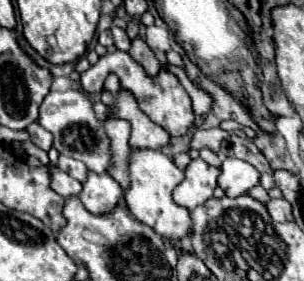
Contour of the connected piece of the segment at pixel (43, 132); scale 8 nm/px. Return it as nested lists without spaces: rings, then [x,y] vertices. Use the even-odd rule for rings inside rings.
[[[31,123],[31,125],[27,127],[27,131],[29,131],[29,135],[31,135],[33,145],[37,145],[37,147],[43,149],[43,151],[49,151],[49,149],[51,149],[53,137],[51,137],[51,133],[49,133],[47,129],[43,129],[39,123]]]

